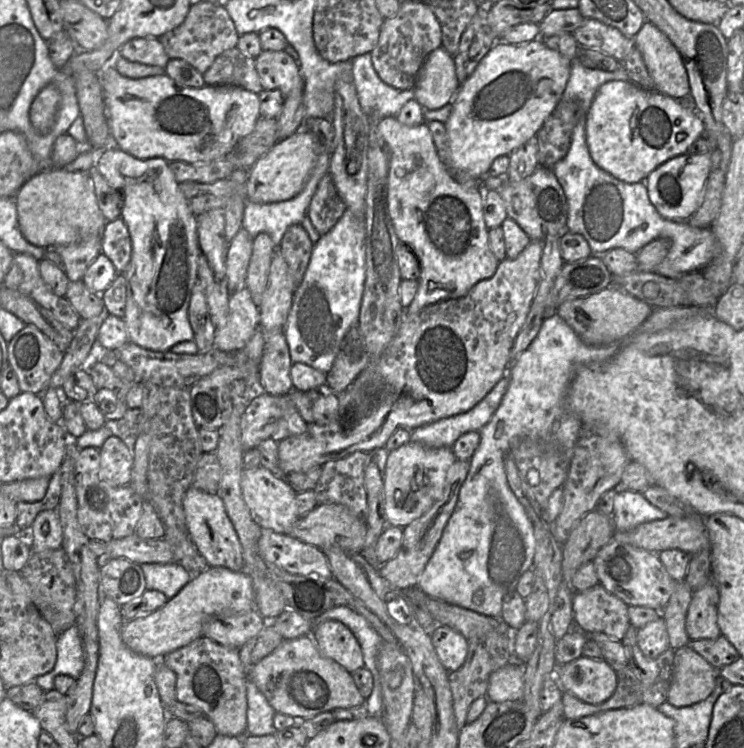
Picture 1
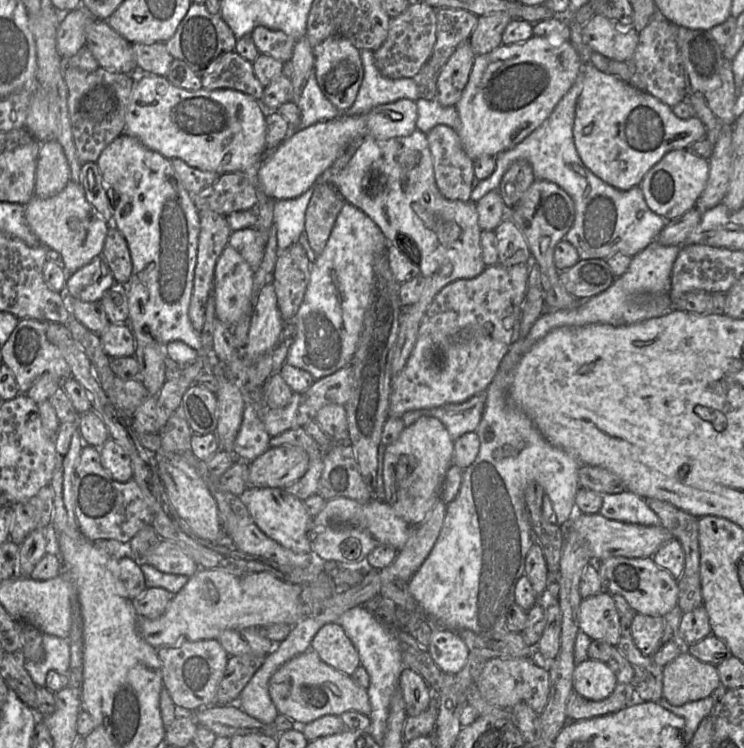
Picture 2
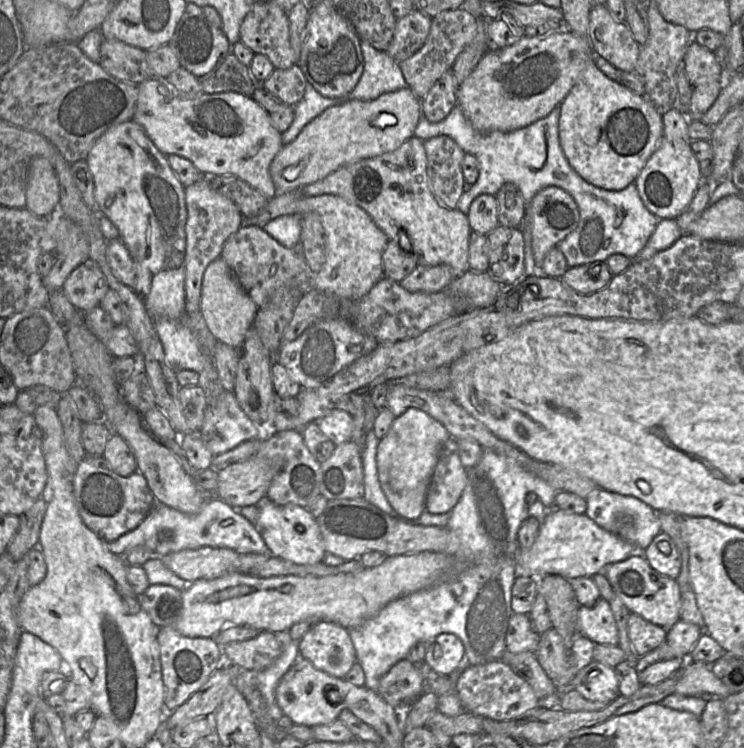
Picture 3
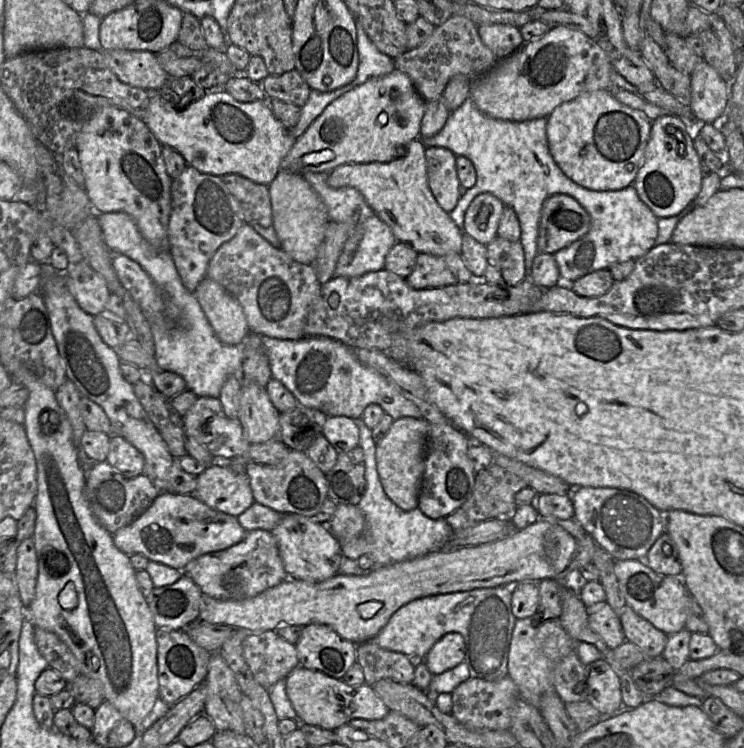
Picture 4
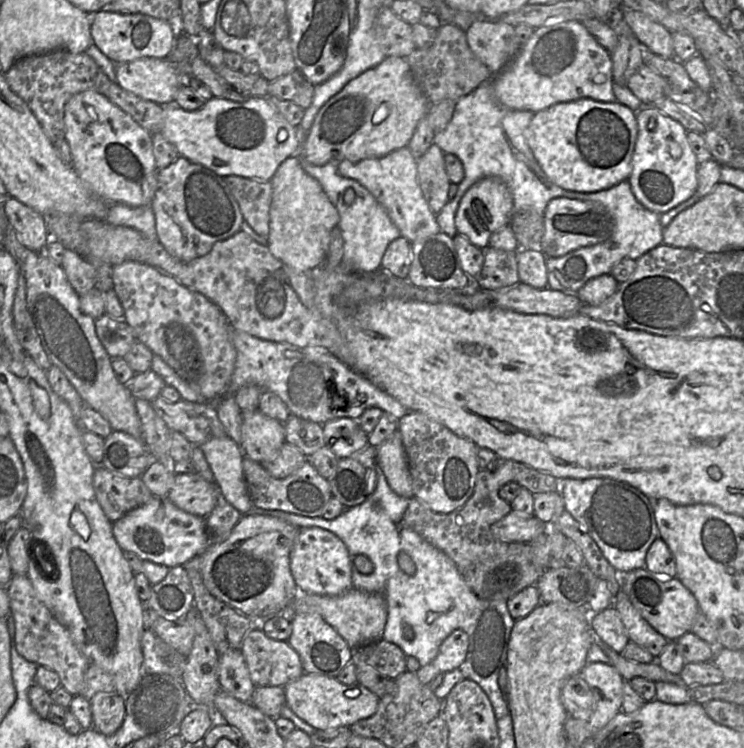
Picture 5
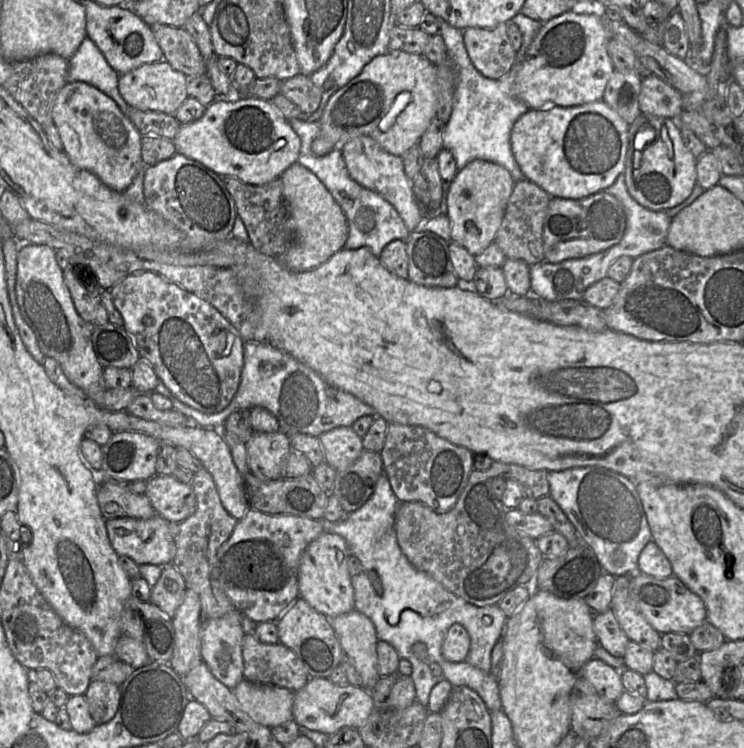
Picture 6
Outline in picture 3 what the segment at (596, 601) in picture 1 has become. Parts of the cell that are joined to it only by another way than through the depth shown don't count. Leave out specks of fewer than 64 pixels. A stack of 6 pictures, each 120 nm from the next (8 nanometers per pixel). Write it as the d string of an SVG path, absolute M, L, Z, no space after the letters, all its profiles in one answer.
M600 598L592 607L579 607L578 634L595 644L618 645L618 629L608 601Z

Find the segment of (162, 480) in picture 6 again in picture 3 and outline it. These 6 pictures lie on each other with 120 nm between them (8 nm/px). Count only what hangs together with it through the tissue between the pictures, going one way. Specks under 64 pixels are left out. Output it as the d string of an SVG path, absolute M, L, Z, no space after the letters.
M255 456L218 472L215 497L235 509L257 505L267 494L275 466Z

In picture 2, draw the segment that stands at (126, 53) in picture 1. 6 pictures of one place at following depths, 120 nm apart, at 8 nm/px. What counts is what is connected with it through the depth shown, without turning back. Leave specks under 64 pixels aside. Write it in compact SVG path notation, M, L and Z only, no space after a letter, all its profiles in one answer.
M156 42L151 45L132 44L137 69L143 74L166 76L174 58L167 51L165 43Z

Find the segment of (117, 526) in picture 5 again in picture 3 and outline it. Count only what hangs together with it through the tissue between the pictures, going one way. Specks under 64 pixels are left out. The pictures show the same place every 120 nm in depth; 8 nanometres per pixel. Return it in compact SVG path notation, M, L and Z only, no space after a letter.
M217 497L206 500L198 514L190 515L157 503L147 517L134 530L107 542L107 549L124 558L136 546L145 546L159 557L185 549L201 547L228 548L239 554L269 554L257 528L235 509Z

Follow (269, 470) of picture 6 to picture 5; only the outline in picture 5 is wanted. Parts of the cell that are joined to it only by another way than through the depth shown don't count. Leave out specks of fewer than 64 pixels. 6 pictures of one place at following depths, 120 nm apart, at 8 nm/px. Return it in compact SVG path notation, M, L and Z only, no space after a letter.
M258 409L242 415L241 448L244 457L263 464L272 460L285 442L283 423Z

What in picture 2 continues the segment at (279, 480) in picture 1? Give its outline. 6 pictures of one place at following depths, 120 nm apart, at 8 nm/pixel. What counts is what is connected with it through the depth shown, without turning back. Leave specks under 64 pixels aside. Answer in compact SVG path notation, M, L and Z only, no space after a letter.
M248 487L243 495L253 522L268 537L296 553L312 553L309 529L312 517L303 501L287 493L283 488Z

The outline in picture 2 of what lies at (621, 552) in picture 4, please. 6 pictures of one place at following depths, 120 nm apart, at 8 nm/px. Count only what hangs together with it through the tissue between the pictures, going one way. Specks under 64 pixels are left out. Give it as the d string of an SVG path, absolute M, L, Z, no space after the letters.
M629 491L601 495L603 502L599 514L605 518L644 526L661 525L659 517L642 497Z

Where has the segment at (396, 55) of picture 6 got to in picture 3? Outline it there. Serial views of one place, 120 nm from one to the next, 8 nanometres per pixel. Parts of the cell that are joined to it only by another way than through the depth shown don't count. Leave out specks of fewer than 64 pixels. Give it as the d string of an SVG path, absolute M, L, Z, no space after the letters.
M410 87L382 94L374 100L351 100L327 108L273 158L269 173L277 194L298 191L343 166L394 151L415 136L421 116L421 99Z

